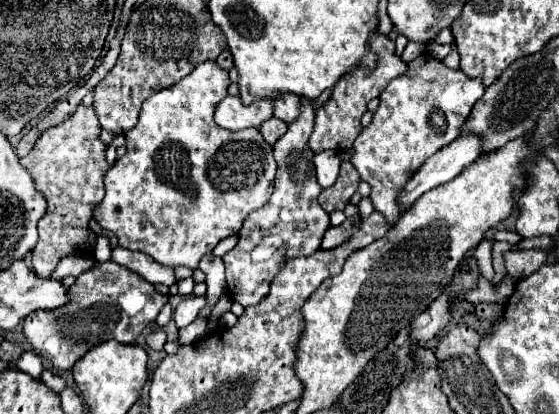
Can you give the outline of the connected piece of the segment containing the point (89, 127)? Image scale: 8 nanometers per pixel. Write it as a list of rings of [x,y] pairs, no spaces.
[[[78,105],[76,113],[58,127],[46,129],[32,151],[20,159],[22,167],[32,175],[34,187],[46,197],[48,209],[38,223],[40,239],[32,249],[34,273],[48,279],[58,261],[72,253],[86,251],[86,229],[94,207],[104,197],[104,173],[108,169],[104,143],[98,139],[100,123],[92,107]]]

